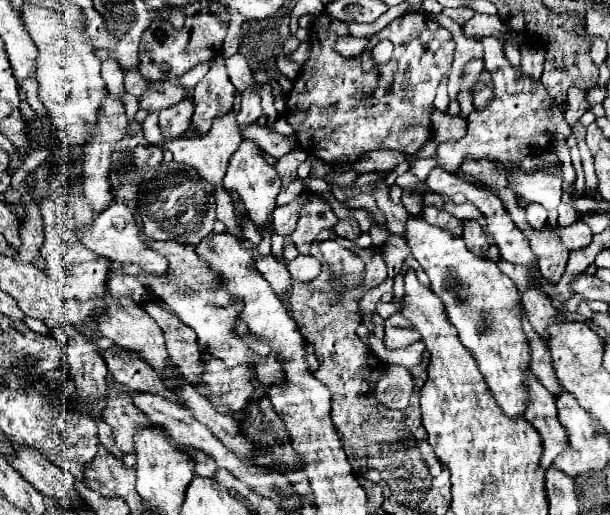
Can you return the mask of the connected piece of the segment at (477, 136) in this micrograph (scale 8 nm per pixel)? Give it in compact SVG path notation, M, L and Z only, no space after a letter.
M482 38L484 44L484 68L492 76L494 98L484 110L474 110L468 116L468 132L458 142L438 144L436 160L438 168L446 172L454 172L460 168L464 156L486 158L492 162L500 162L506 170L518 168L526 156L542 154L550 150L554 142L554 134L562 134L570 138L570 126L564 120L564 112L556 106L546 88L536 80L522 80L522 76L510 66L502 52L502 42L498 38Z

